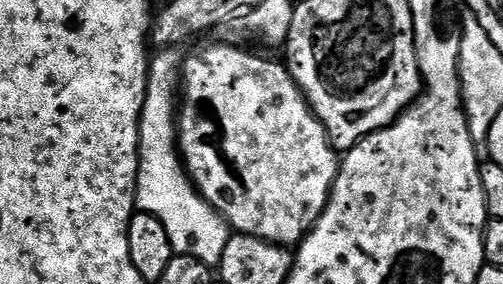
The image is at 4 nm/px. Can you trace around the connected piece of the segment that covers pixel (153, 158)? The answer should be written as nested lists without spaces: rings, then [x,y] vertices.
[[[164,48],[148,67],[146,100],[140,113],[140,167],[136,177],[136,210],[154,216],[166,228],[176,254],[202,260],[210,268],[219,267],[230,237],[223,216],[206,201],[188,177],[178,149],[178,91],[182,86],[182,58],[172,48]]]

